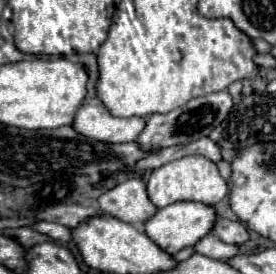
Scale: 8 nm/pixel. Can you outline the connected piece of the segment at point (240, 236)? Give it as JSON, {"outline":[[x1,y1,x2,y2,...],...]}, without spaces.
{"outline":[[219,217,213,227,213,233,221,237,221,241,233,243,233,245,243,245,249,241,249,231,241,221,229,221,229,219]]}

